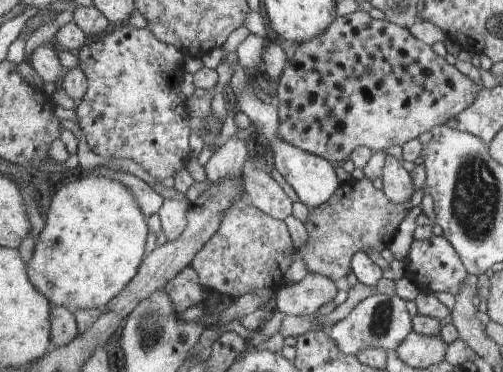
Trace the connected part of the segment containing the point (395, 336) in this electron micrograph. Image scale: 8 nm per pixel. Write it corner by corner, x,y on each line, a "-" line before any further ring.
380,293
363,300
349,316
328,329
331,340
335,340
339,350
349,356
356,356
365,348
384,348
396,351
413,331
413,319
407,310
406,300
399,295
389,296

